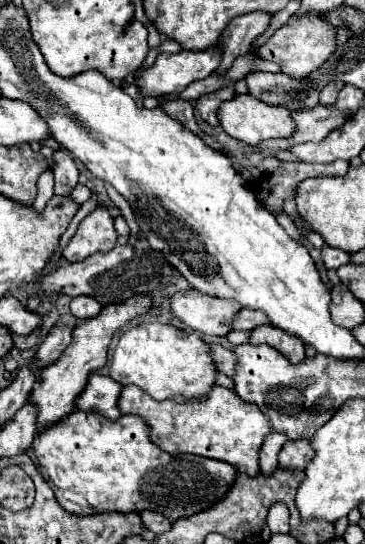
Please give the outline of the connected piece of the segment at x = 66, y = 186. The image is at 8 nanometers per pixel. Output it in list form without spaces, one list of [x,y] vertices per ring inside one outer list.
[[[57,150],[53,154],[53,174],[55,174],[55,194],[69,196],[71,190],[77,186],[79,170],[75,160],[67,152]]]

